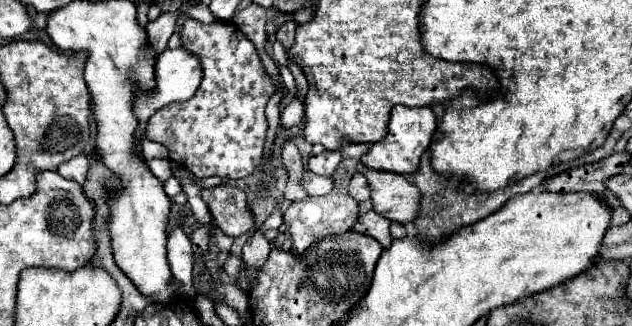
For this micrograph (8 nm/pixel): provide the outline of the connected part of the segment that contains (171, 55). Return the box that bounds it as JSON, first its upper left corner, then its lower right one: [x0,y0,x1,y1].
[134,47,202,139]

